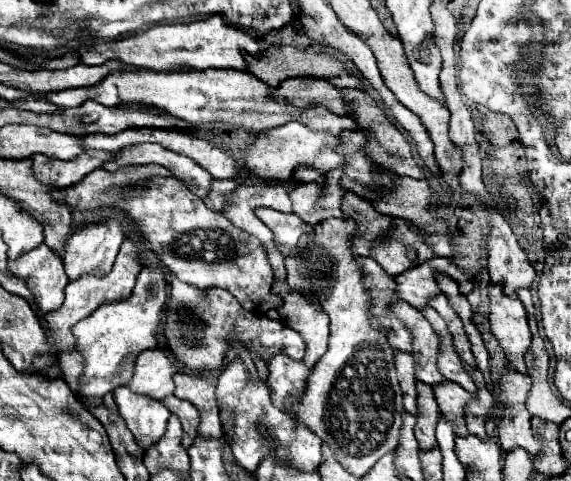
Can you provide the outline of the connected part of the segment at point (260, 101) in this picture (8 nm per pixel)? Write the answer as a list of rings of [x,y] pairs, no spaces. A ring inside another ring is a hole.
[[[203,70],[203,72],[121,72],[109,74],[101,86],[89,86],[81,90],[61,90],[57,94],[43,94],[53,104],[61,108],[75,108],[87,100],[97,100],[103,106],[153,106],[165,110],[185,122],[193,124],[209,124],[209,122],[223,122],[231,128],[243,128],[247,132],[263,132],[277,126],[287,124],[289,120],[297,120],[305,124],[309,130],[329,132],[339,136],[341,130],[357,130],[357,122],[351,116],[335,116],[321,106],[313,106],[309,110],[297,110],[289,104],[279,104],[271,98],[271,88],[257,80],[253,74],[243,70]]]

